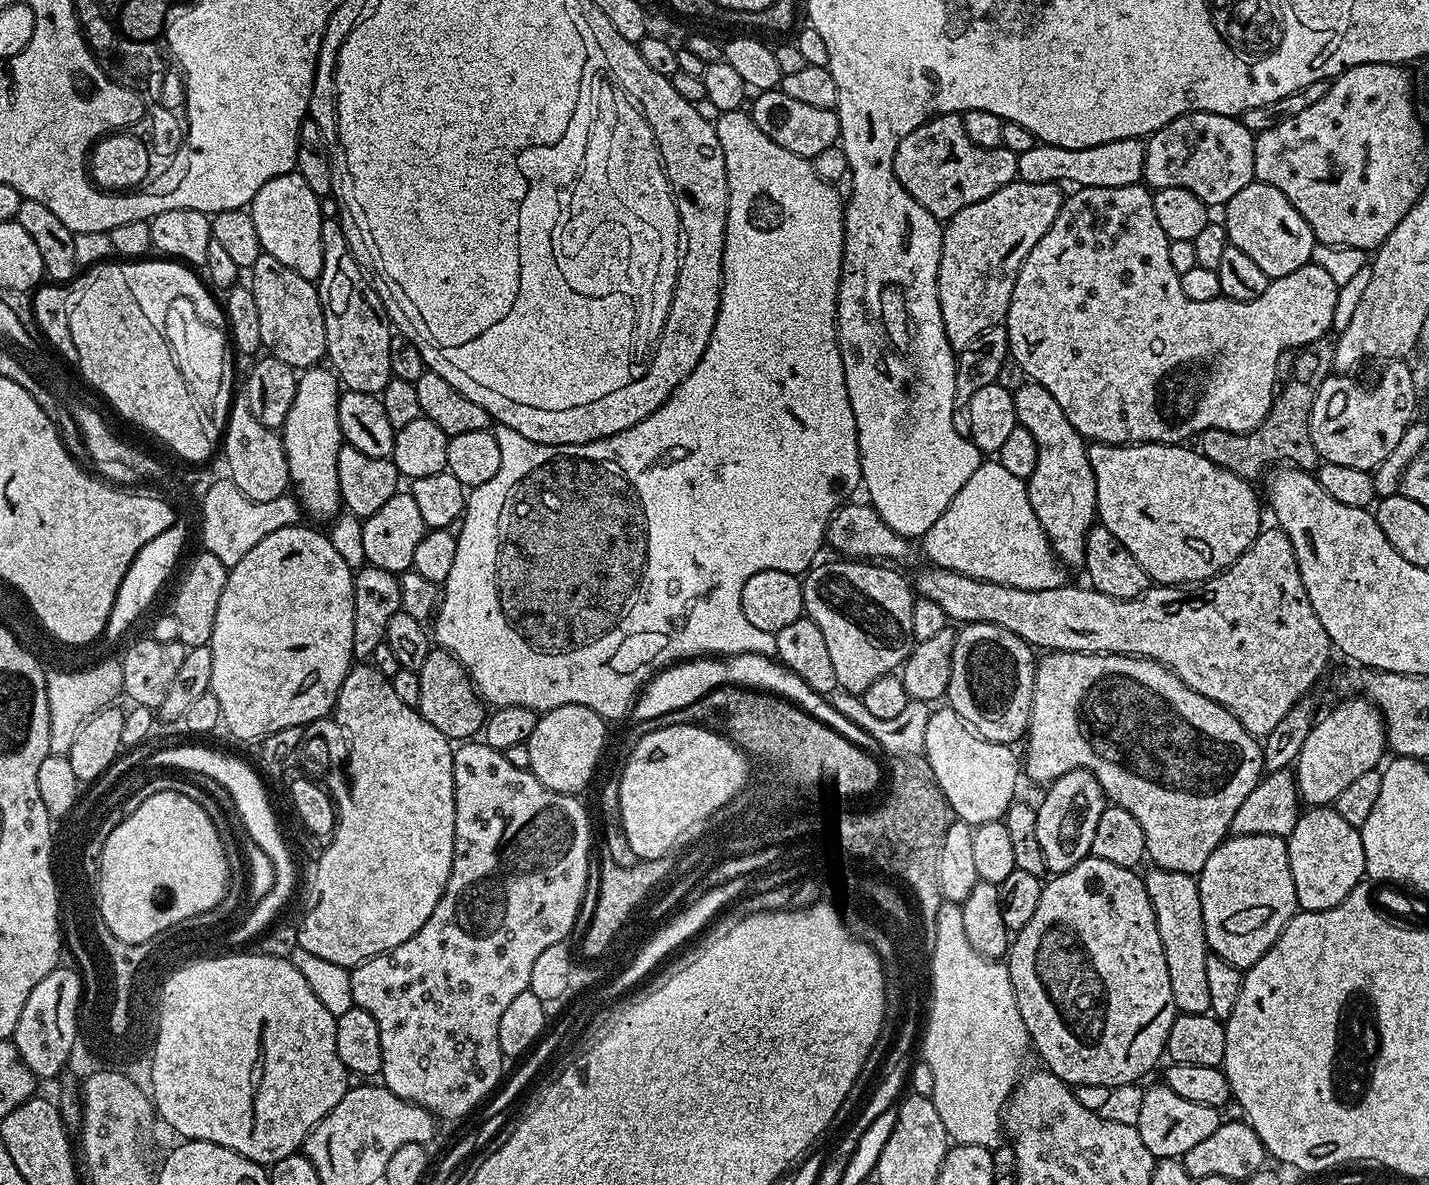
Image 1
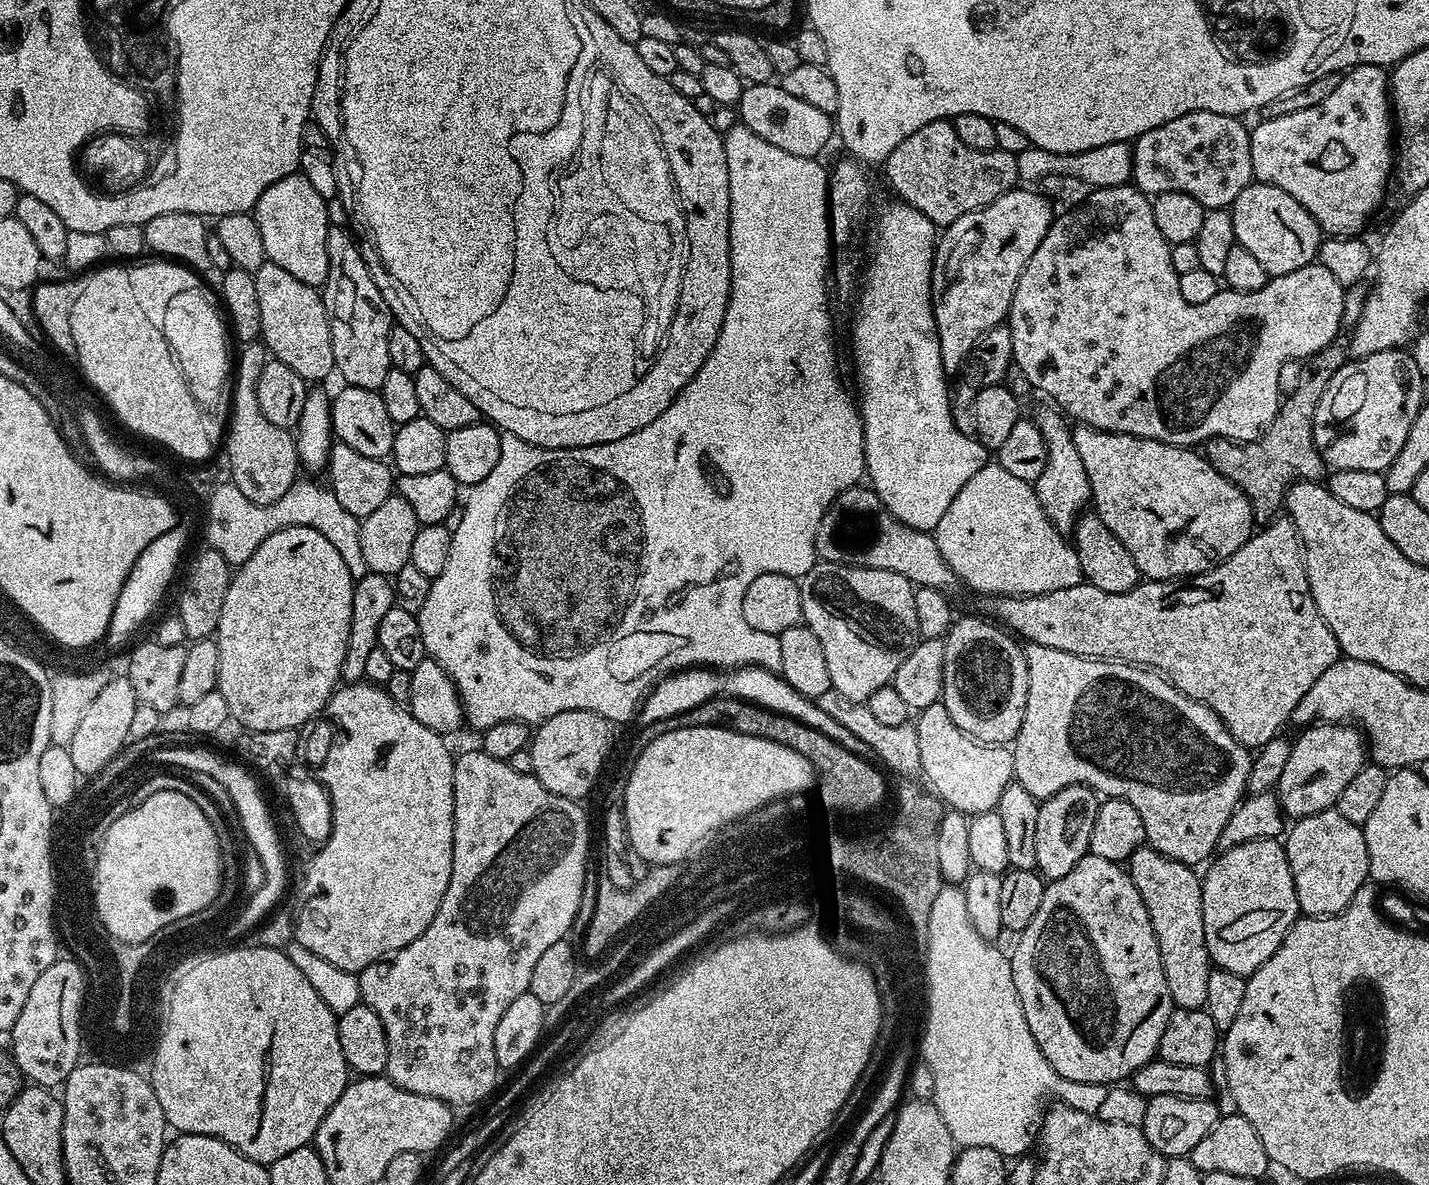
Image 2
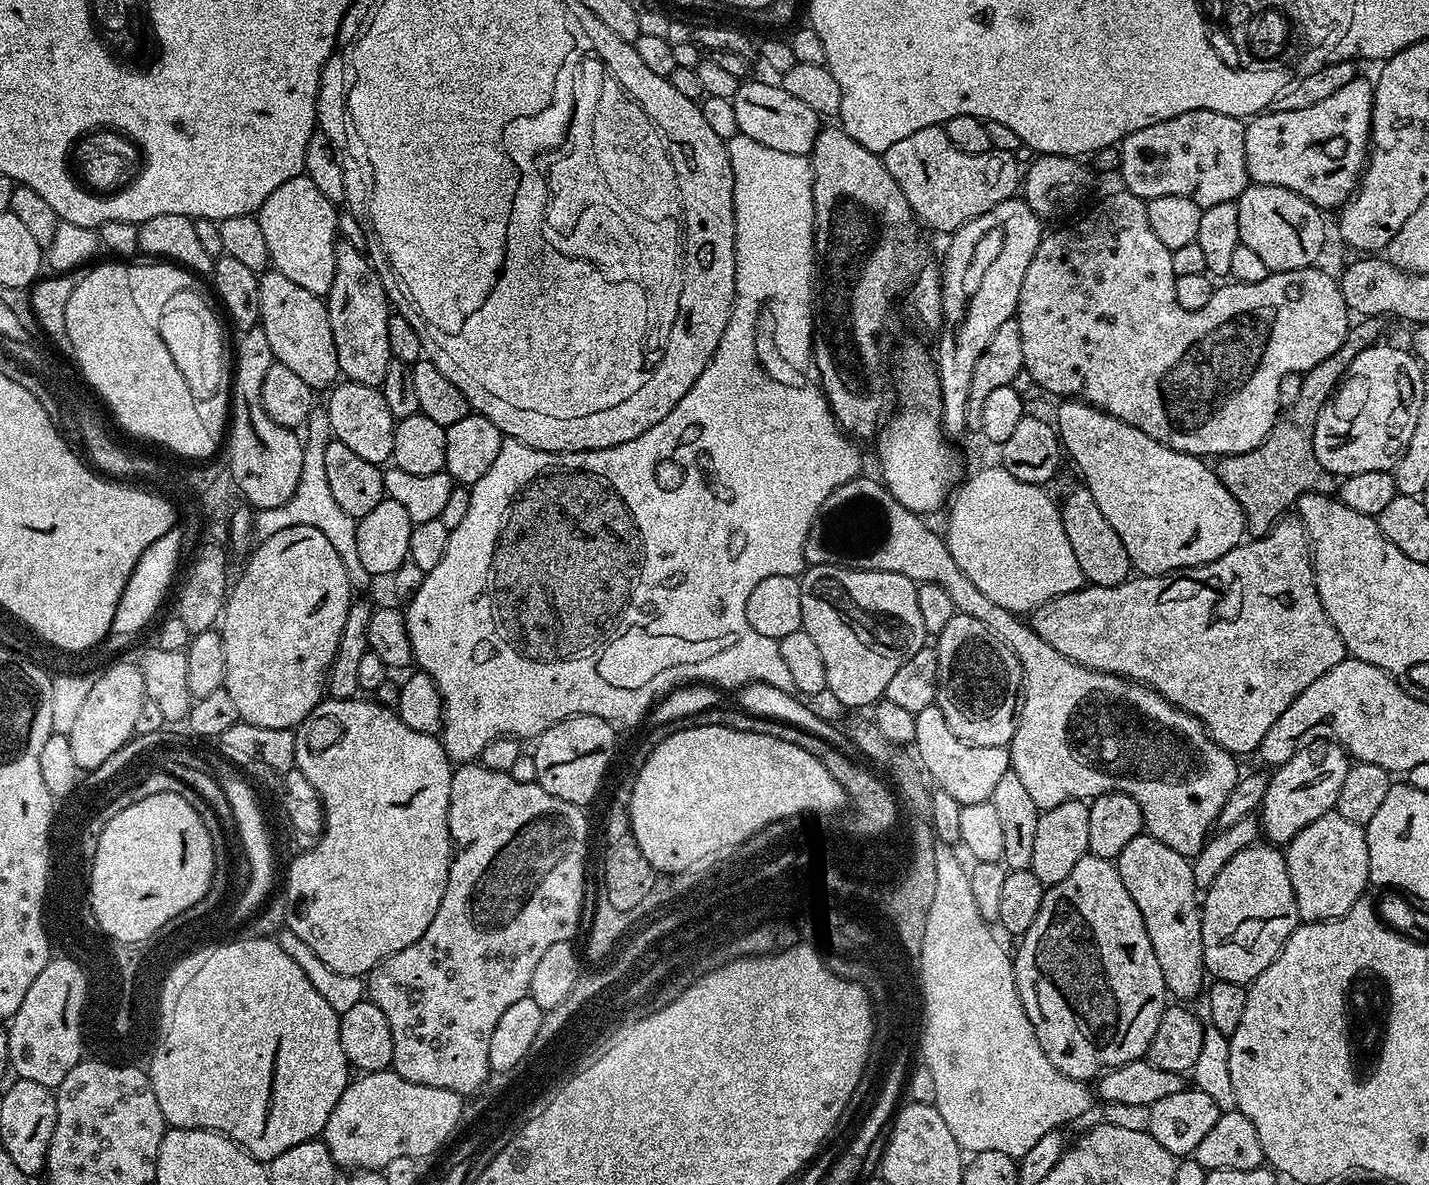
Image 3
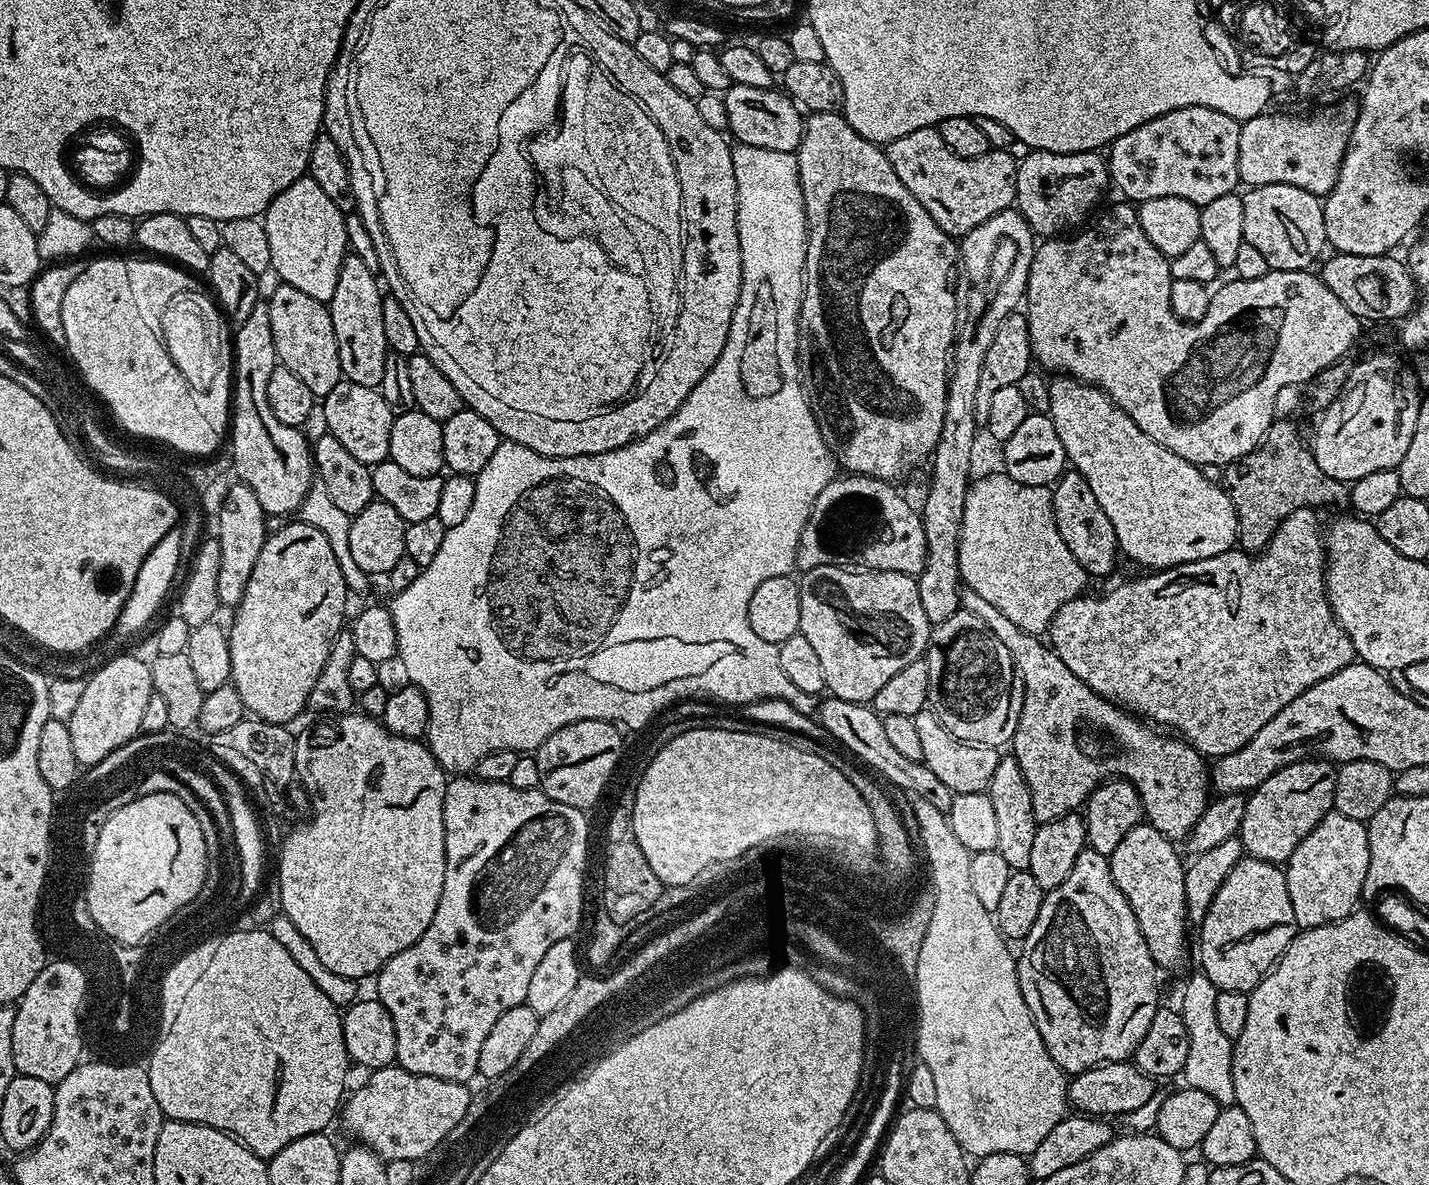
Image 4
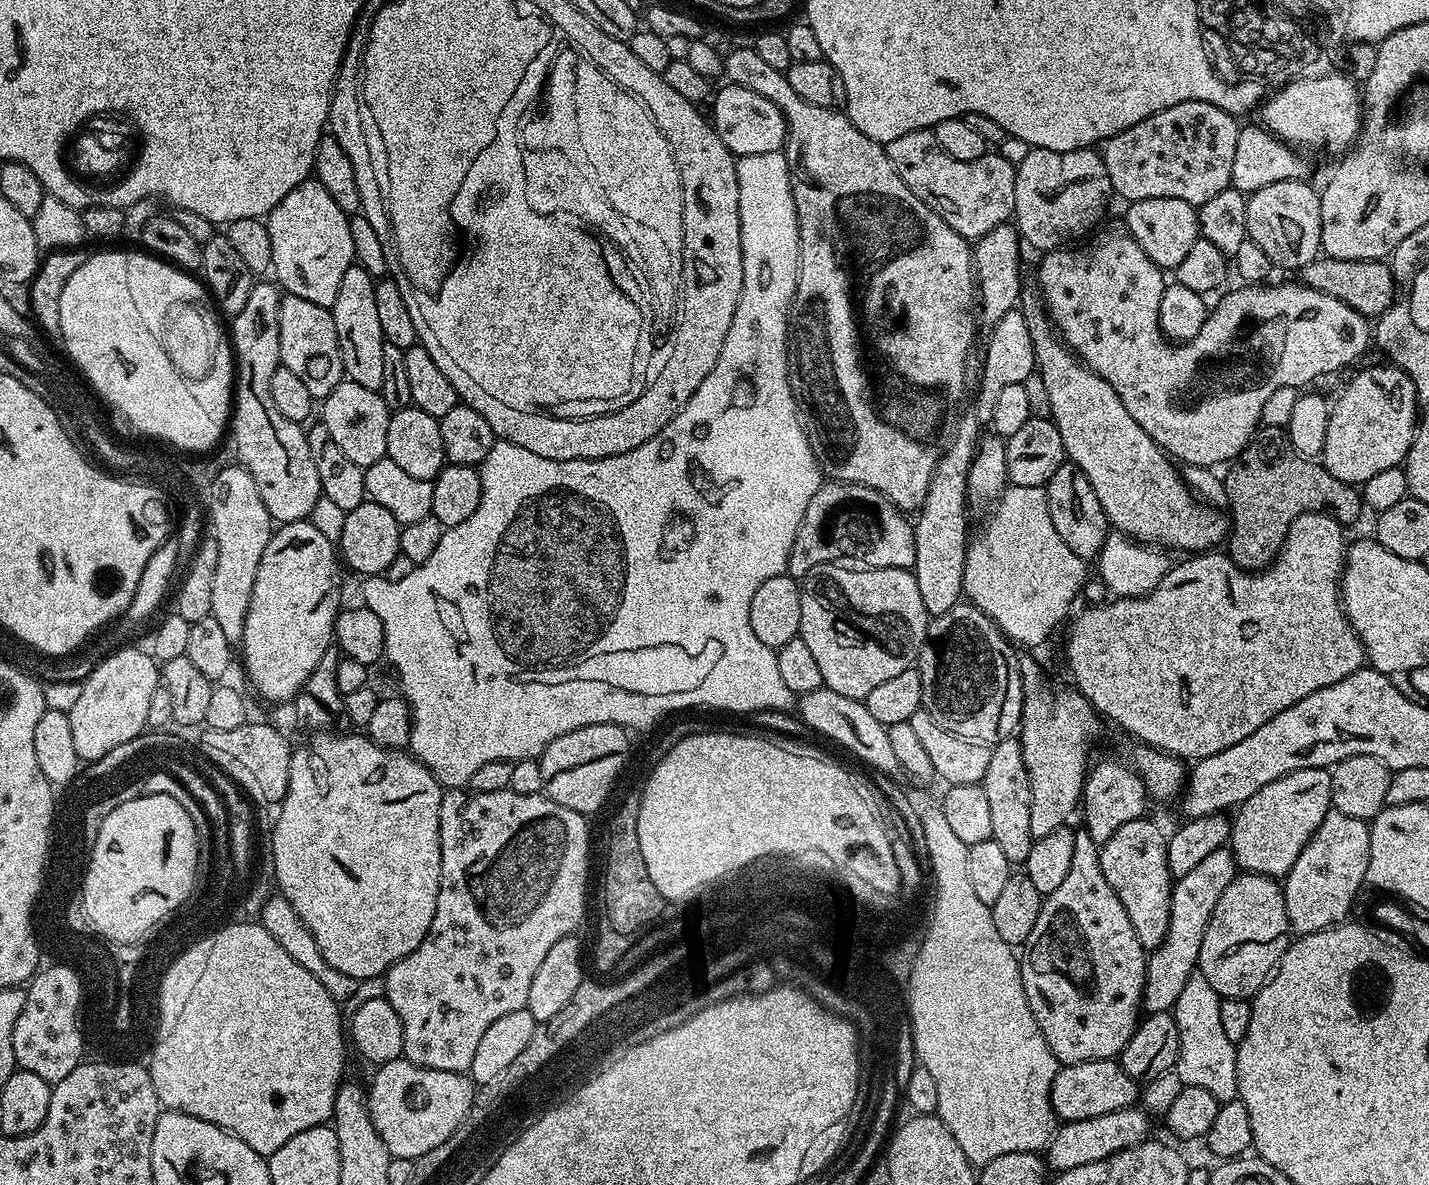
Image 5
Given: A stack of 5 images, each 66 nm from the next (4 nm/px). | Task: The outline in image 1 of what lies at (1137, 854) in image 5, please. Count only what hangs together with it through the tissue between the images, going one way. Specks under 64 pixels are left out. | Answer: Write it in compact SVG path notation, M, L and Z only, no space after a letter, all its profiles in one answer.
M1155 866L1149 867L1142 879L1146 886L1146 894L1150 898L1150 906L1154 906L1154 918L1158 938L1162 938L1162 950L1166 954L1166 970L1170 970L1170 990L1174 994L1177 1013L1202 1014L1208 1012L1210 1006L1210 989L1206 982L1206 958L1210 954L1206 930L1202 922L1202 898L1196 876L1182 874L1174 870L1162 870Z

